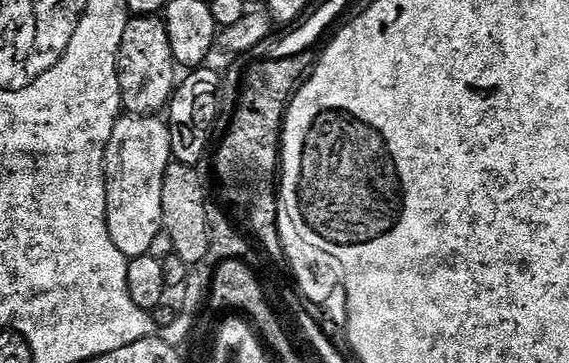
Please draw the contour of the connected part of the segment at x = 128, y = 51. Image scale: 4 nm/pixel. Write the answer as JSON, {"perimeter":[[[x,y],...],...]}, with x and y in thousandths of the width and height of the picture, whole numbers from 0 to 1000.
{"perimeter":[[[241,44],[225,52],[220,105],[209,140],[209,234],[218,300],[279,303],[301,284],[311,240],[311,179],[304,127],[297,127],[293,58],[279,44]]]}

